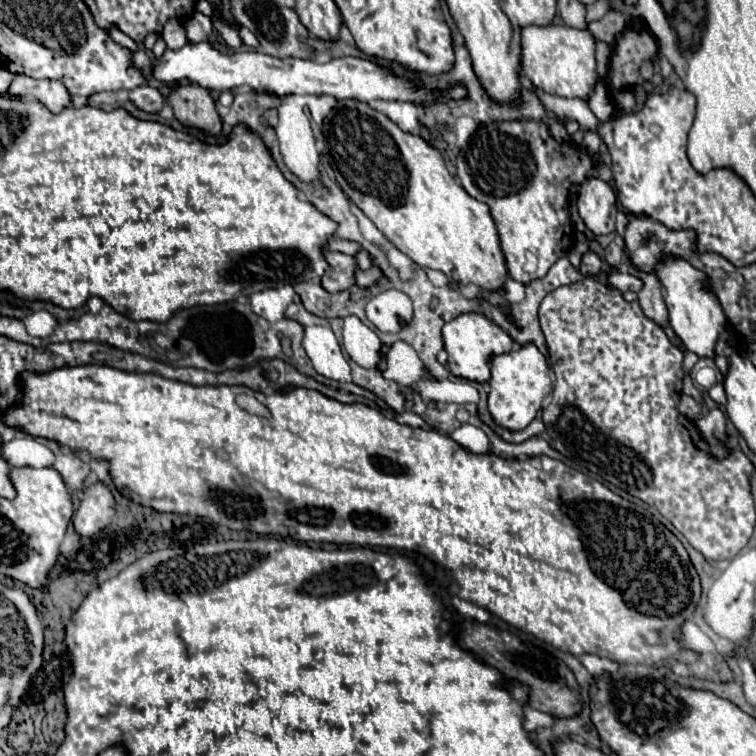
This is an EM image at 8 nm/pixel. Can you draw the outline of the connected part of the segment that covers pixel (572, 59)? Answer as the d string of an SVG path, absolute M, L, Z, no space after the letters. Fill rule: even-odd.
M563 24L521 28L521 72L547 94L587 100L595 88L595 40L589 30Z

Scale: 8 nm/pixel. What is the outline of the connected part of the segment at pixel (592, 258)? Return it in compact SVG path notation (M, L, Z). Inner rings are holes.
M587 252L581 260L581 272L587 276L595 276L601 270L601 258L595 252Z

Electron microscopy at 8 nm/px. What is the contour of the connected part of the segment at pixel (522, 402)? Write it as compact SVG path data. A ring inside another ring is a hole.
M535 344L519 346L507 354L493 356L489 380L489 412L493 420L509 430L523 430L541 410L543 396L551 392L551 370Z

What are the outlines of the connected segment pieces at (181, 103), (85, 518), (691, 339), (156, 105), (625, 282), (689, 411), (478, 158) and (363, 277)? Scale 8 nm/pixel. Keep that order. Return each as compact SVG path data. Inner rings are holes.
M197 84L177 86L169 92L167 104L173 108L175 118L185 126L199 128L209 134L217 134L221 130L221 118L207 88Z
M103 482L85 488L85 498L73 516L75 532L81 536L95 536L107 528L115 516L115 498Z
M663 256L655 266L657 278L665 288L665 302L669 310L669 322L675 334L683 340L685 348L695 352L697 356L713 356L713 346L725 328L727 316L715 296L715 292L709 286L709 278L705 272L693 268L687 260Z
M147 84L133 88L129 92L129 100L133 100L145 112L159 112L165 106L165 98L159 94L159 90Z
M611 272L609 276L609 284L621 292L627 292L627 290L633 290L633 292L639 292L643 288L643 280L639 280L637 276L633 274L621 274L621 272Z
M681 396L681 402L679 402L679 412L683 416L687 416L689 420L695 420L699 414L701 414L701 406L699 402L693 398L693 396Z
M493 122L479 126L467 146L457 154L457 174L461 186L477 200L489 204L491 216L499 230L501 250L509 274L527 284L545 276L545 272L569 252L573 242L571 216L567 210L567 178L583 182L587 176L613 182L611 168L585 152L577 144L553 144L553 136L543 122ZM525 252L537 256L535 276L523 270Z
M373 266L373 268L365 270L365 272L357 272L357 286L369 288L369 286L381 282L383 278L385 278L385 274L381 272L381 268L379 266Z

